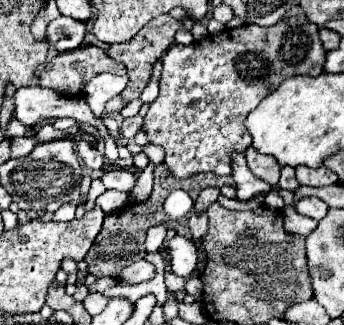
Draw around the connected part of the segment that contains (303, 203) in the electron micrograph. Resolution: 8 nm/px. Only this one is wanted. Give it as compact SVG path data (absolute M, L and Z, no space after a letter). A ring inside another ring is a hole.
M306 196L306 198L298 200L296 210L298 210L302 216L314 218L314 220L322 220L324 214L326 214L326 210L328 210L328 206L326 206L320 198L316 198L316 196Z

